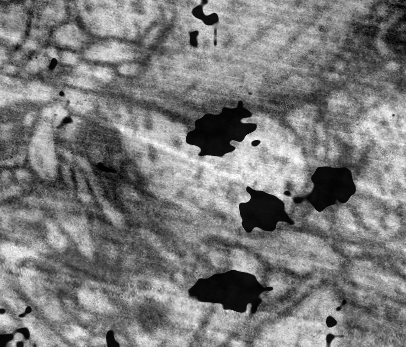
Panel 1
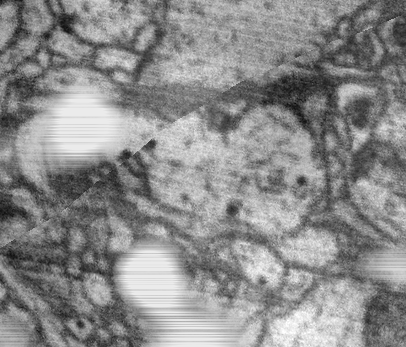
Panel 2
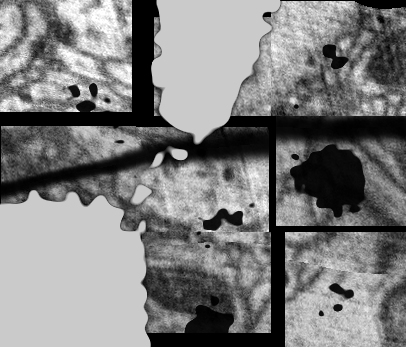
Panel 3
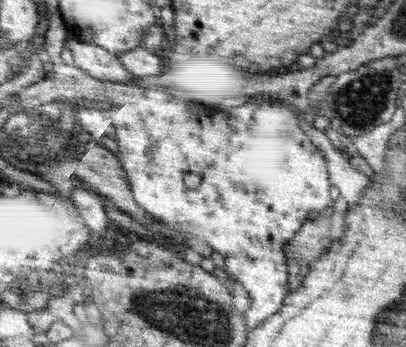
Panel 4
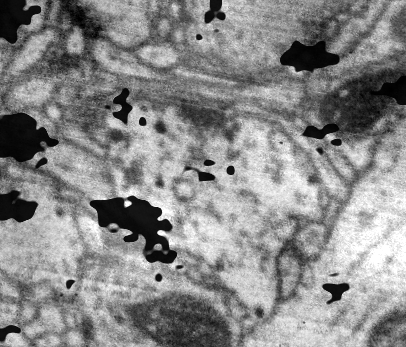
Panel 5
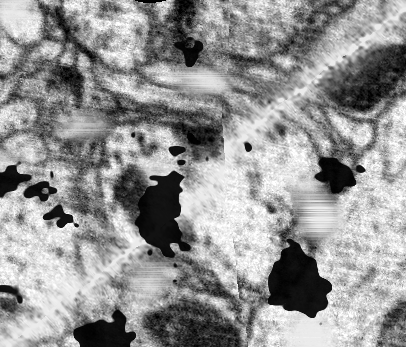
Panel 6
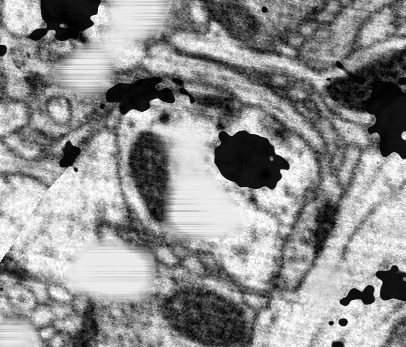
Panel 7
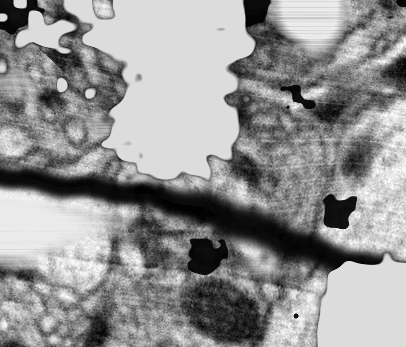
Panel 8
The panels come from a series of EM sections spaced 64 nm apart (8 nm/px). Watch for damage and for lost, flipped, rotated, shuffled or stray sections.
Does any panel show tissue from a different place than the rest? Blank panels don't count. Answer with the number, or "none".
none

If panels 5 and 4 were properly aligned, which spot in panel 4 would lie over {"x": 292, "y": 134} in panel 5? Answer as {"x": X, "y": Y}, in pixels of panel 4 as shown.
{"x": 300, "y": 126}

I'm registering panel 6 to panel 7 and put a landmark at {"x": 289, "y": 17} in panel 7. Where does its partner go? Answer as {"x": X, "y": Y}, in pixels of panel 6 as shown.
{"x": 274, "y": 24}

